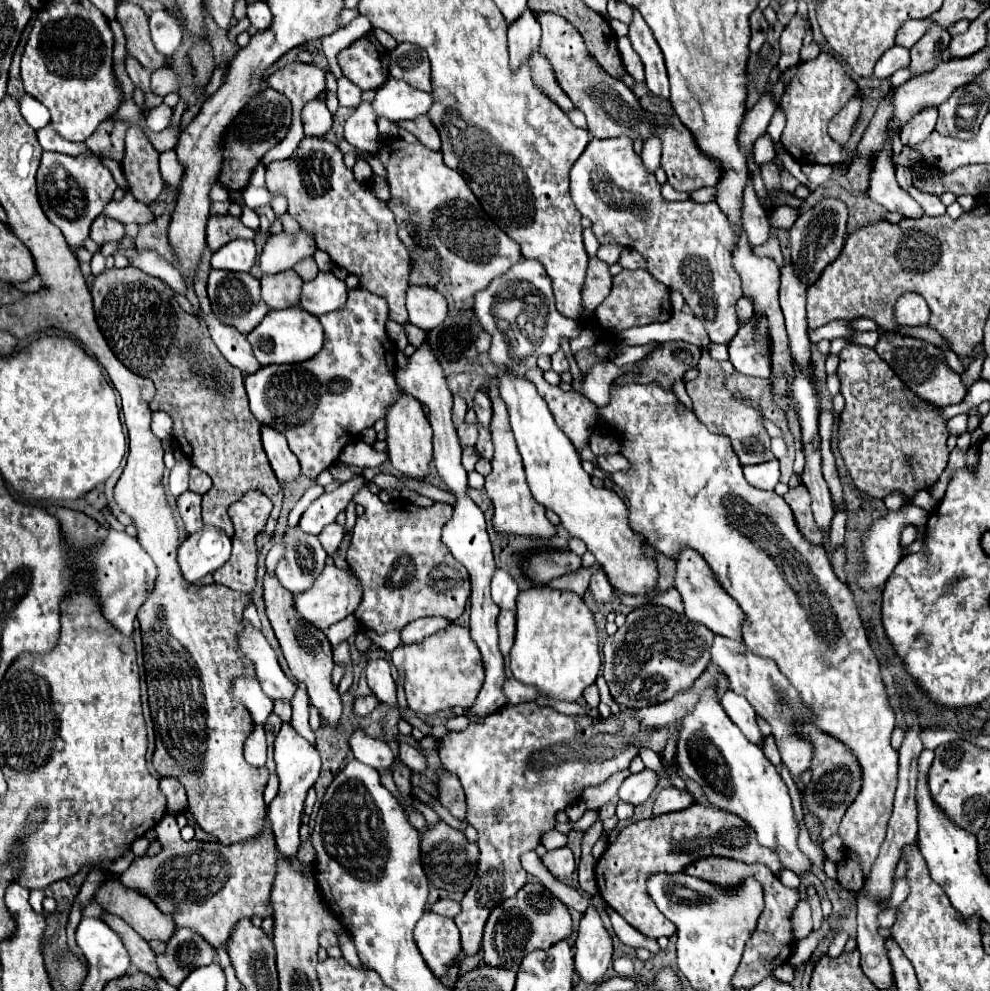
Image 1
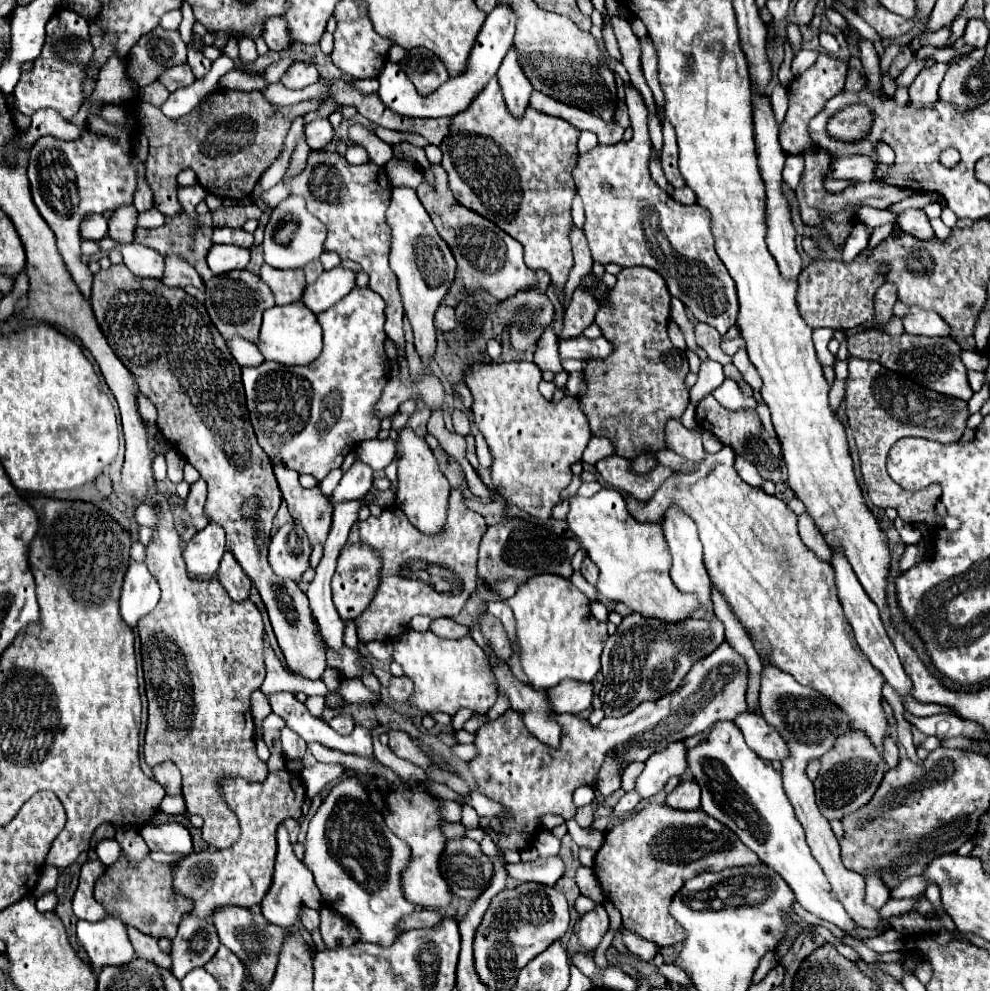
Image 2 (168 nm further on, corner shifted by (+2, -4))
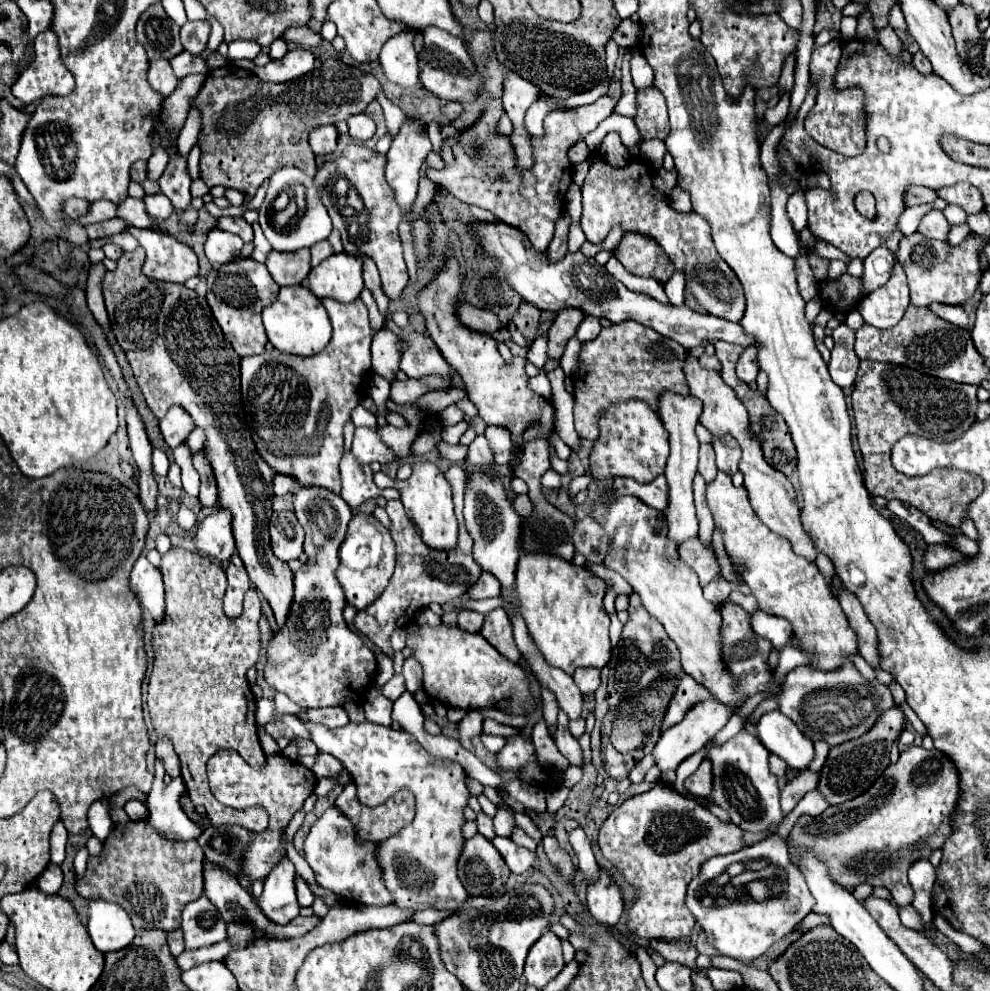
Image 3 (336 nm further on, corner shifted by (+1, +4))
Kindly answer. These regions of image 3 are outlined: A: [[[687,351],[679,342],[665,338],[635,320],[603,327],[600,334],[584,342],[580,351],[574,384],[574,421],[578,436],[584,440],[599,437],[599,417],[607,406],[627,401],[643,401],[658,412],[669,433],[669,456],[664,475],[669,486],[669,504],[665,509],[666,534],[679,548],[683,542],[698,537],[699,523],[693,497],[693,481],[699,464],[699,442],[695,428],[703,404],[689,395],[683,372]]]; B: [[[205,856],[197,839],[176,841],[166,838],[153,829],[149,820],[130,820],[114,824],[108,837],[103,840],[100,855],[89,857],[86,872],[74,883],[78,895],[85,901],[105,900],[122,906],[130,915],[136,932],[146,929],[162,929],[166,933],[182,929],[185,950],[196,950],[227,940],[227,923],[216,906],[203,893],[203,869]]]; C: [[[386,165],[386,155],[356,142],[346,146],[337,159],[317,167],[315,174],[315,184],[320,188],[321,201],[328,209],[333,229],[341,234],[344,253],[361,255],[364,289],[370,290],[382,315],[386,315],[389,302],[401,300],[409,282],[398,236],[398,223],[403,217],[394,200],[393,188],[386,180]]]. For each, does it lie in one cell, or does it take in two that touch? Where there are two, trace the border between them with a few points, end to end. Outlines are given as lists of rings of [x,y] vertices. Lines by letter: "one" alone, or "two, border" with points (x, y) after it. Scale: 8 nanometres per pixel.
A: two, border (688, 395), (665, 391), (658, 398), (658, 411)
B: two, border (203, 893), (190, 901), (182, 909), (181, 928)
C: two, border (361, 255), (366, 255), (375, 264), (382, 291), (391, 300)

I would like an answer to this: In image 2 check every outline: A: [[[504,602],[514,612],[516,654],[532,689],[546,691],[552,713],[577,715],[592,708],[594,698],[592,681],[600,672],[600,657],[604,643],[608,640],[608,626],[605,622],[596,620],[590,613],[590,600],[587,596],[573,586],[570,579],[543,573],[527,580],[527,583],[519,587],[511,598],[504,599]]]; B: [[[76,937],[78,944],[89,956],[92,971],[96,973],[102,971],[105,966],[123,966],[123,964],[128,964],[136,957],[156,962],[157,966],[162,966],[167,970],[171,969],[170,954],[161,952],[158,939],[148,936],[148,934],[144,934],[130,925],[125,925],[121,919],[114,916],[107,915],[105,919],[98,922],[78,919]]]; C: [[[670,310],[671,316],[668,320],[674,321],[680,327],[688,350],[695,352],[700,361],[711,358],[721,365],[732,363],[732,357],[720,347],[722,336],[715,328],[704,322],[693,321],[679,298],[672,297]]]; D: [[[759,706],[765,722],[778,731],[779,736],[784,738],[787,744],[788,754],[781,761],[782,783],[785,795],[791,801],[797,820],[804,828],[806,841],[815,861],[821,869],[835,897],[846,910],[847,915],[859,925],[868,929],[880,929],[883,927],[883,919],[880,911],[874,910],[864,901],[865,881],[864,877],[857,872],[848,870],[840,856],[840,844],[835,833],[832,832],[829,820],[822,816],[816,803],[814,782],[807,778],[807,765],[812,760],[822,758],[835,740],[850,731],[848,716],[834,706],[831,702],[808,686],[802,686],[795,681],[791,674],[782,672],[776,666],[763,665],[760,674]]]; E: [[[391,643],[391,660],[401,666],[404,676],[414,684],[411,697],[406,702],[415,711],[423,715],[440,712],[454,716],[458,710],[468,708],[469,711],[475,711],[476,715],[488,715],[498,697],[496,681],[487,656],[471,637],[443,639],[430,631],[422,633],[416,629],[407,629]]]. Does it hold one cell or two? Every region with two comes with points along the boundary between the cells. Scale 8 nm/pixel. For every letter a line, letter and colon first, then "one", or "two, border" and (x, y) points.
A: two, border (591, 683), (568, 678), (559, 681), (554, 686), (548, 687), (545, 690)
B: two, border (126, 925), (126, 934), (136, 956)
C: two, border (694, 321), (693, 333), (695, 342), (708, 357)
D: one
E: one

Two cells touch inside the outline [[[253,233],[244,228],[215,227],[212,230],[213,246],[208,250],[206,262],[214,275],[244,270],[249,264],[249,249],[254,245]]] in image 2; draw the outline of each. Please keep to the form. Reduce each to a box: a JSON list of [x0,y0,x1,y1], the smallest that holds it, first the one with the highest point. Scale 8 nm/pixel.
[[211,227,254,249],[206,244,250,275]]

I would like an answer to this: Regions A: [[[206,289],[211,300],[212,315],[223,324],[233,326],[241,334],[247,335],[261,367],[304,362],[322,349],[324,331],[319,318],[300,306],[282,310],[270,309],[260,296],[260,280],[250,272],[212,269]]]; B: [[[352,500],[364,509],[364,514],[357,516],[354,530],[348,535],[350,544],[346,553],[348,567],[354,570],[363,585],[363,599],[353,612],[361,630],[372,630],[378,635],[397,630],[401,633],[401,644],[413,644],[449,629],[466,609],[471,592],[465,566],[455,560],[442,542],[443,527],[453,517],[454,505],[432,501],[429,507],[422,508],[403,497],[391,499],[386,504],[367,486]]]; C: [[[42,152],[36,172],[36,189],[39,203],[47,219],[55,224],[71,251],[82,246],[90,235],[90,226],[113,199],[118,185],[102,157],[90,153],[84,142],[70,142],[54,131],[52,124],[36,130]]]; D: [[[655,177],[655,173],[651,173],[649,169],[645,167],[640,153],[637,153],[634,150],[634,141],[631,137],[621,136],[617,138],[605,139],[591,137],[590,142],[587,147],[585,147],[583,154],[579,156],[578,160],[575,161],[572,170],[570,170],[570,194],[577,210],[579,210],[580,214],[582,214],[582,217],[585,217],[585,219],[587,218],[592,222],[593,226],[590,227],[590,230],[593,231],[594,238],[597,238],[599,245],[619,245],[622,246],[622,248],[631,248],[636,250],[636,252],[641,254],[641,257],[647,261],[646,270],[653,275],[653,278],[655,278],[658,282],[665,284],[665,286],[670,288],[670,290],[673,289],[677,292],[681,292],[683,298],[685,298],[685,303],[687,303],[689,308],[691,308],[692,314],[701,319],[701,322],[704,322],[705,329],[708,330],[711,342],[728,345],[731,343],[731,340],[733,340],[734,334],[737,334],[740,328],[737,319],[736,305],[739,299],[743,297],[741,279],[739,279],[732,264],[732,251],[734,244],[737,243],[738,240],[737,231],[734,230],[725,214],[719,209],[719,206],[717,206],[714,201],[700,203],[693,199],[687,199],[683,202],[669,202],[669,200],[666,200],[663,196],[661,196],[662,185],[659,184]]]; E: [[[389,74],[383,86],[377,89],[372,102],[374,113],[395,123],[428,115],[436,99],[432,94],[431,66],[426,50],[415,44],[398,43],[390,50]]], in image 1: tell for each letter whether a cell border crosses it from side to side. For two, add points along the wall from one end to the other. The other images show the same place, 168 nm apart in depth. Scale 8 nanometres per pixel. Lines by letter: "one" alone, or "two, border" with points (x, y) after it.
A: two, border (270, 309), (260, 322), (247, 335)
B: two, border (452, 622), (447, 617), (440, 615), (418, 617), (410, 621), (400, 631)
C: two, border (44, 150), (49, 149), (69, 155), (83, 152), (89, 153)
D: one
E: two, border (390, 76), (404, 79), (417, 89), (431, 93)

